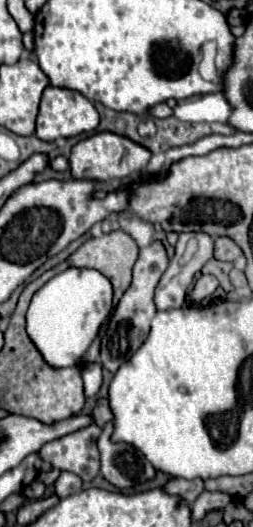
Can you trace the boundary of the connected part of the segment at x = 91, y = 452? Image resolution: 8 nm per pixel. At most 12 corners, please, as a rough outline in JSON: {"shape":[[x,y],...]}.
{"shape":[[89,425],[43,445],[45,463],[83,481],[99,473],[97,437]]}

